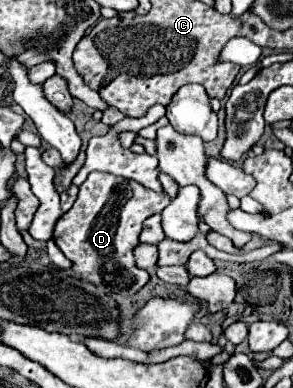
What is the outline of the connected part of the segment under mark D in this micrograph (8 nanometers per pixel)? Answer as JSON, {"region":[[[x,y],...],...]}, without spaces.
{"region":[[[95,171],[79,187],[75,205],[57,221],[53,239],[73,263],[73,271],[79,273],[81,279],[91,281],[97,287],[109,287],[119,295],[135,295],[149,281],[149,273],[139,269],[133,257],[143,221],[161,213],[169,201],[165,191],[149,191],[147,187],[141,187],[141,183]]]}

